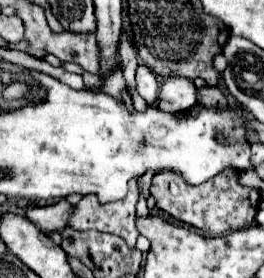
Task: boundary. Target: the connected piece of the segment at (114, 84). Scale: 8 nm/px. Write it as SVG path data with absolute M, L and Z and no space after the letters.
M118 68L118 70L114 72L114 74L112 74L107 78L107 81L105 81L101 87L99 88L93 87L92 89L89 90L92 90L93 92L96 93L101 92L101 93L108 94L114 97L120 103L124 103L121 96L121 92L125 88L126 88L125 79L123 77L122 71L120 70L120 68Z

